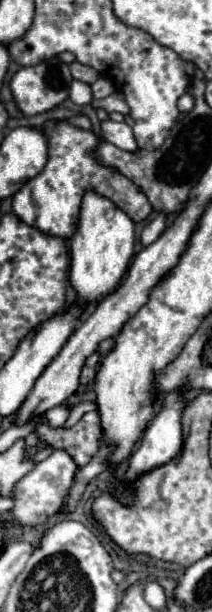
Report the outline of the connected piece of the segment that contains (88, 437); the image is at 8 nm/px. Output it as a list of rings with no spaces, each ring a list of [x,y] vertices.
[[[98,412],[84,414],[84,418],[70,430],[64,430],[64,428],[52,430],[48,426],[36,428],[36,434],[40,436],[40,440],[48,442],[52,448],[68,450],[78,466],[84,466],[84,462],[92,458],[92,454],[96,452],[96,446],[100,446],[102,442],[102,432],[104,430],[102,430]]]

